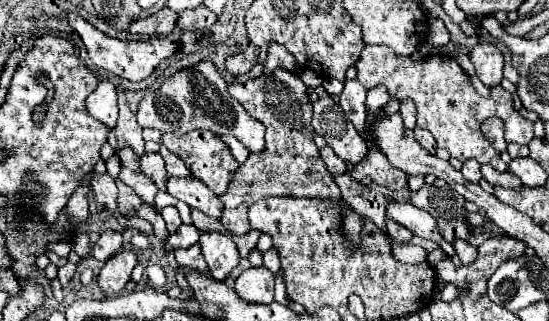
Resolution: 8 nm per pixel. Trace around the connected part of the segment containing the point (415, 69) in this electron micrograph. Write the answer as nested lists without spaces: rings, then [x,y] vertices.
[[[365,46],[361,52],[357,68],[357,80],[367,88],[383,86],[391,98],[399,102],[409,98],[417,106],[417,126],[429,130],[439,148],[449,150],[449,154],[461,162],[475,158],[479,164],[491,164],[495,170],[507,170],[495,148],[481,134],[481,120],[489,116],[499,116],[504,122],[504,137],[507,143],[529,144],[533,138],[533,124],[513,110],[513,98],[501,86],[491,88],[491,98],[481,98],[469,82],[469,76],[453,58],[429,56],[423,60],[413,60],[411,56],[397,56],[387,46]]]

